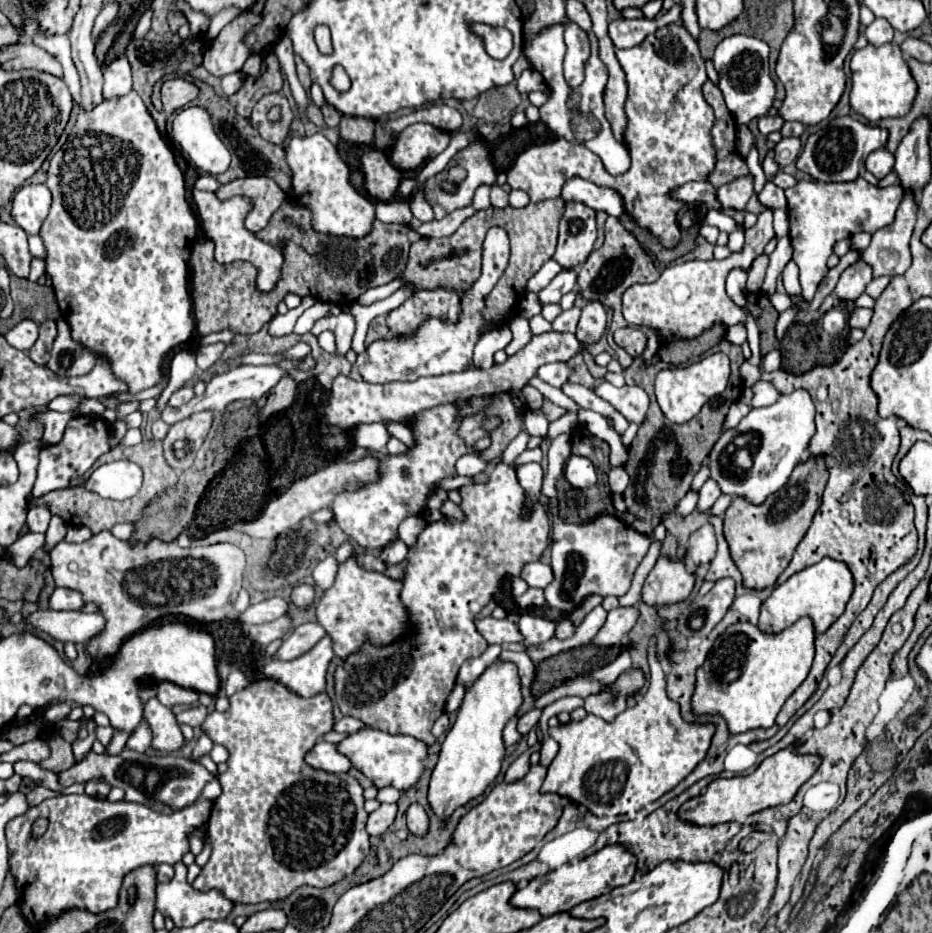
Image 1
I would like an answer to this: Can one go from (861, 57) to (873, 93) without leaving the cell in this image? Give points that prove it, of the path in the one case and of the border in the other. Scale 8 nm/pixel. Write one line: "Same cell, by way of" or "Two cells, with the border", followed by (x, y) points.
Same cell, by way of (870, 75)

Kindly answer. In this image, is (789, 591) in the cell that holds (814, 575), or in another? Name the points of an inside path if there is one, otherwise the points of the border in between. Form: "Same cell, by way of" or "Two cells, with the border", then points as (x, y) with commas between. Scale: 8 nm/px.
Same cell, by way of (792, 594)

